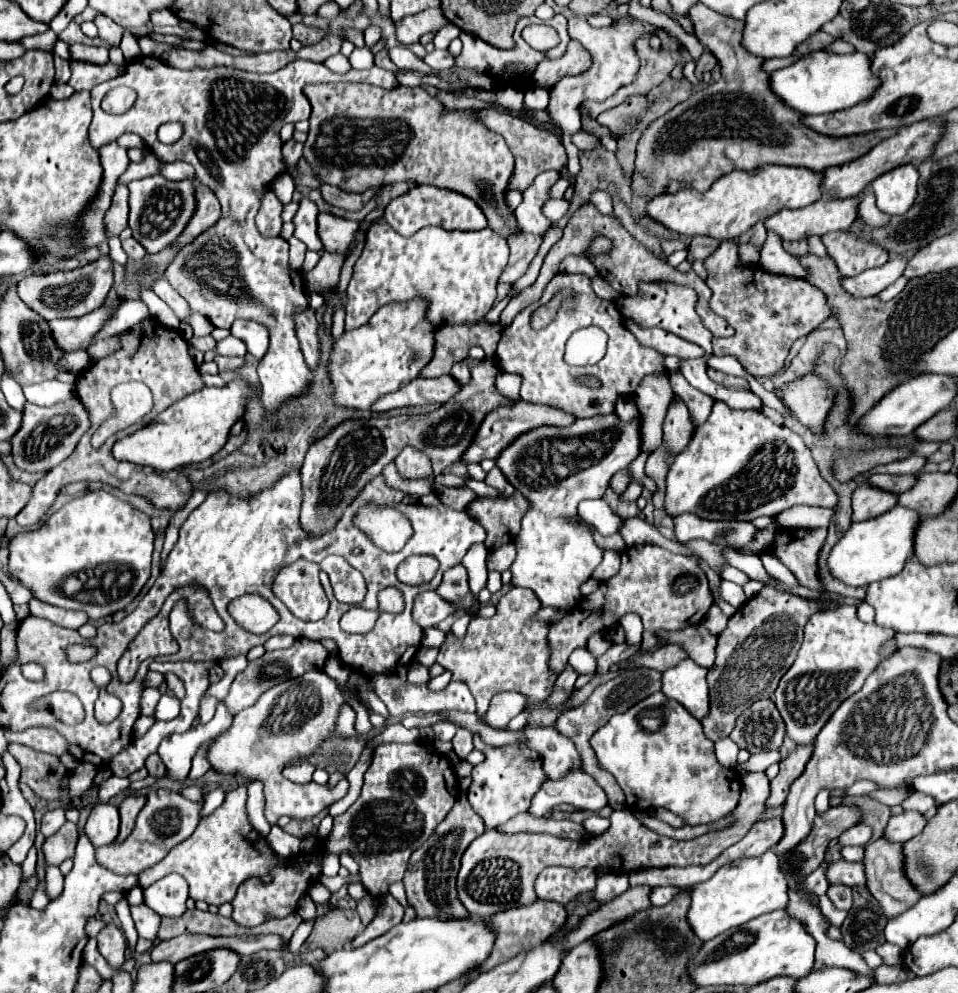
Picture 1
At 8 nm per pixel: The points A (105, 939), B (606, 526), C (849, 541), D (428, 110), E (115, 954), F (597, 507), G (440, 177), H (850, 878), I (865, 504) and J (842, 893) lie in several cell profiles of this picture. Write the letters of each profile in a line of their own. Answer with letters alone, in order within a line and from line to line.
A E
B F
C
D G
H
I
J

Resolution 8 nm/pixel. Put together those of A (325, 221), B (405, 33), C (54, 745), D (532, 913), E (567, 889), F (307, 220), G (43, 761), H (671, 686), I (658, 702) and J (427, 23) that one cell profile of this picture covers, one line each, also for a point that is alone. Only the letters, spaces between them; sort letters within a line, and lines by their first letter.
A
B J
C
D
E
F
G
H
I

